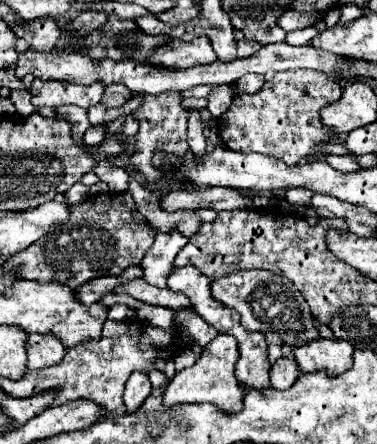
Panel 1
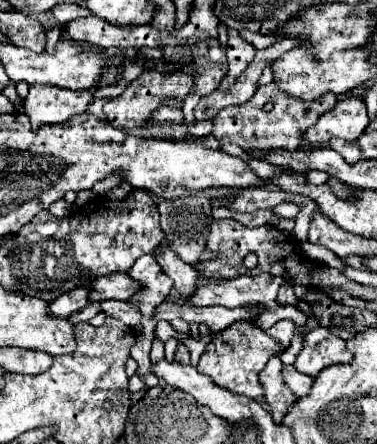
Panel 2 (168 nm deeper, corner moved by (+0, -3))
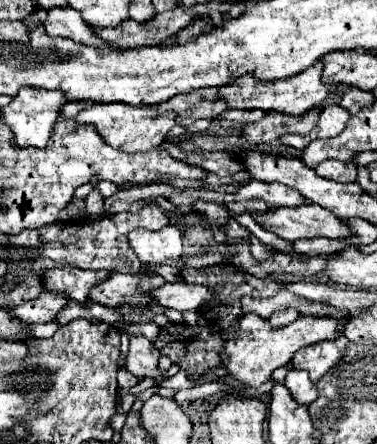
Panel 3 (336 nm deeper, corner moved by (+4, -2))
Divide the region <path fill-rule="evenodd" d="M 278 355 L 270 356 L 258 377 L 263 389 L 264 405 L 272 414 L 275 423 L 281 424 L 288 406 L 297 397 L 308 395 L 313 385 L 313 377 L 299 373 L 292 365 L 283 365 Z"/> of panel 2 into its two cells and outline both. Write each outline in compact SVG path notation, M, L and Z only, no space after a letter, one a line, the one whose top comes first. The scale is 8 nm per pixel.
M279 354L271 355L270 360L264 369L258 373L259 382L263 389L264 405L268 408L276 424L281 424L288 406L296 401L296 395L284 386L281 378L283 363L278 357Z
M283 365L281 378L284 386L297 397L308 395L313 385L313 377L299 373L292 365Z

